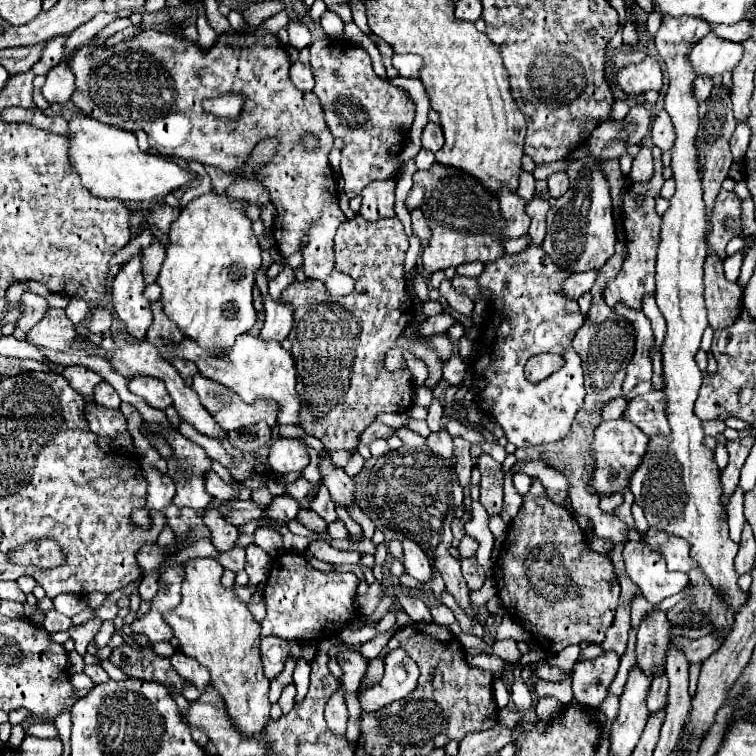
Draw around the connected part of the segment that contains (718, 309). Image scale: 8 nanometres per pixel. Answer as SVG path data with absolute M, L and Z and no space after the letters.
M708 252L704 262L704 300L708 308L708 324L714 330L730 326L742 308L740 286L726 280L722 260L712 252Z

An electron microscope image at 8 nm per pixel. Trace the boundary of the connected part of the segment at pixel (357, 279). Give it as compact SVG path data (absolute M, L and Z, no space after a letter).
M356 214L340 226L334 242L335 269L346 272L354 280L354 294L332 296L326 292L326 286L322 286L320 280L304 280L292 282L282 292L282 300L294 306L294 326L288 340L292 342L292 356L296 362L296 392L302 402L298 424L306 434L320 438L326 450L344 448L354 452L358 436L374 422L378 412L406 412L412 406L414 388L410 384L410 372L386 372L382 368L386 352L394 348L396 338L414 320L414 306L406 292L402 270L408 238L404 234L402 222L396 216L368 222Z

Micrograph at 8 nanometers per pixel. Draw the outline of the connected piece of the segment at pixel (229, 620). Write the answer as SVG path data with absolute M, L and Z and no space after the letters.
M214 558L186 560L182 602L164 620L180 640L180 650L208 668L210 684L220 692L230 722L242 736L250 738L262 734L270 722L270 680L264 676L260 660L260 624L254 622L246 604L234 596L234 590L220 584L222 572L224 568Z

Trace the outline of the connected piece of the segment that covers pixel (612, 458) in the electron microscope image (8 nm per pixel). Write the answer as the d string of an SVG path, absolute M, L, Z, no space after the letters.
M624 418L602 422L596 428L594 442L592 442L592 448L596 452L596 470L592 472L592 484L594 484L594 488L600 494L604 494L604 492L612 494L612 492L628 490L630 478L634 476L634 472L638 470L638 466L640 466L640 462L644 458L648 440L650 438L638 426L634 426L632 422L628 422Z

